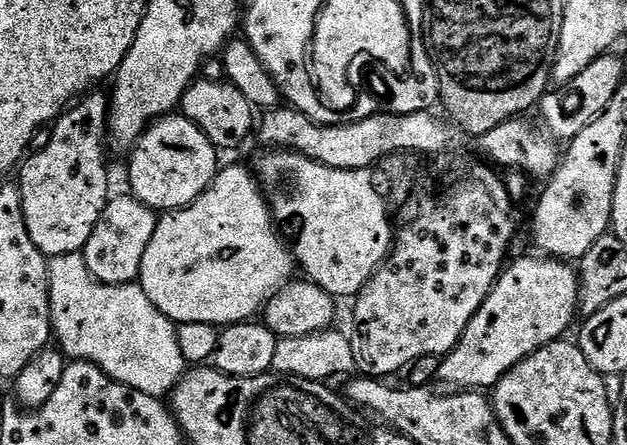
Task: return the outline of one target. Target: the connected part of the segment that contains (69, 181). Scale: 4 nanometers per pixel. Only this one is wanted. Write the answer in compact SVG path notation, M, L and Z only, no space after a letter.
M94 93L83 94L73 106L63 110L53 124L47 147L40 149L40 153L30 155L17 172L16 186L22 195L22 212L28 237L32 237L32 245L36 245L36 249L40 249L40 253L47 257L79 254L88 237L92 237L96 221L100 221L112 198L110 175L106 172L110 104L107 96L90 94Z

